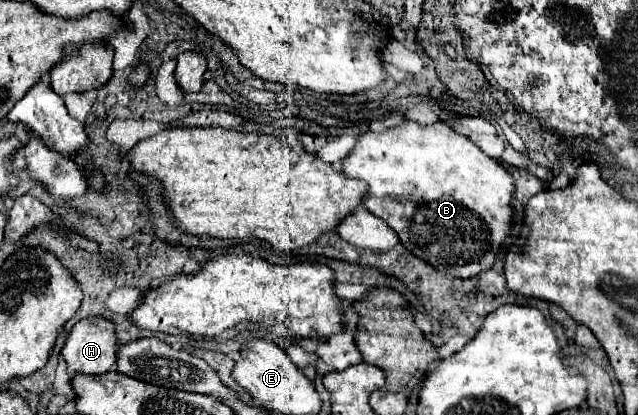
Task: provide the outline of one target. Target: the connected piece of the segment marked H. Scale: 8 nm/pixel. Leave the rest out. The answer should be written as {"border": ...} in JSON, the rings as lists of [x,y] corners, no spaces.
{"border":[[[97,317],[73,325],[61,355],[67,363],[67,375],[73,379],[73,373],[103,375],[111,371],[115,365],[115,351],[115,325],[105,317]]]}

